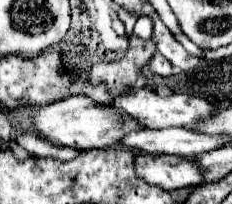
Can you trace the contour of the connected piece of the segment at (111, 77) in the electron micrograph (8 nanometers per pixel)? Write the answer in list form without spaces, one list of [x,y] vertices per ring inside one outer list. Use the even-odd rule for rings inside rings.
[[[134,33],[126,35],[126,43],[128,45],[118,63],[112,61],[112,63],[100,62],[92,65],[89,72],[89,79],[92,83],[108,83],[110,87],[114,87],[116,93],[136,83],[138,75],[142,73],[142,67],[148,65],[148,61],[154,57],[158,49],[154,47],[152,37],[142,39]]]

